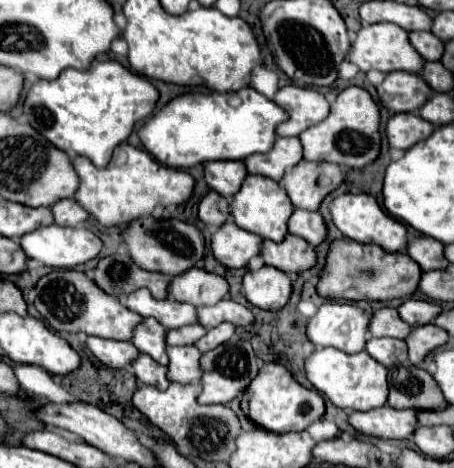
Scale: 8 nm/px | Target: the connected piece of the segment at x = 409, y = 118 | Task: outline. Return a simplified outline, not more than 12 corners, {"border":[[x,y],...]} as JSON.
{"border":[[412,112],[386,124],[390,146],[408,150],[428,138],[430,122]]}

